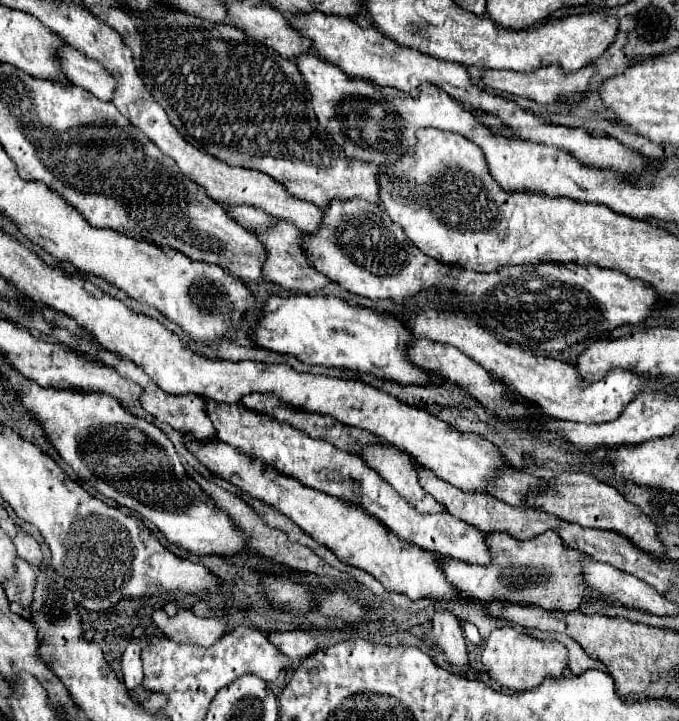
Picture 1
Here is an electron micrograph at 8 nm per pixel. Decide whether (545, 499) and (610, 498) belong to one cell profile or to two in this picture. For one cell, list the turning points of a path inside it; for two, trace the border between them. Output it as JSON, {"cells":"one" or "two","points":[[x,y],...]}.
{"cells":"one","points":[[603,490]]}

